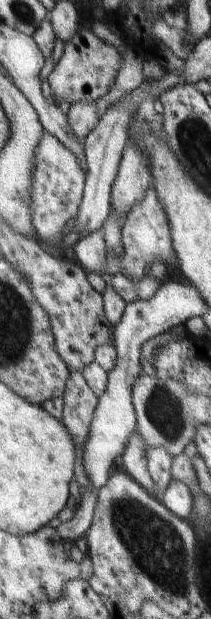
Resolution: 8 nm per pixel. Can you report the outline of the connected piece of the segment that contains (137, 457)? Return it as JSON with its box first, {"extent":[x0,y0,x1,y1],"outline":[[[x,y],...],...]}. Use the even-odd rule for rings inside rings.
{"extent":[122,432,156,493],"outline":[[[140,432],[134,434],[122,459],[125,471],[128,472],[138,484],[152,493],[156,484],[155,479],[150,475],[150,471],[148,471],[148,461],[146,461],[146,457],[144,457],[144,451],[146,451],[144,443],[146,443],[146,441],[142,435],[140,435]]]}

